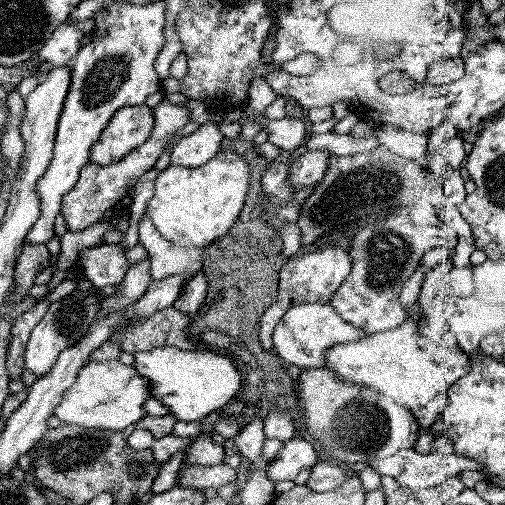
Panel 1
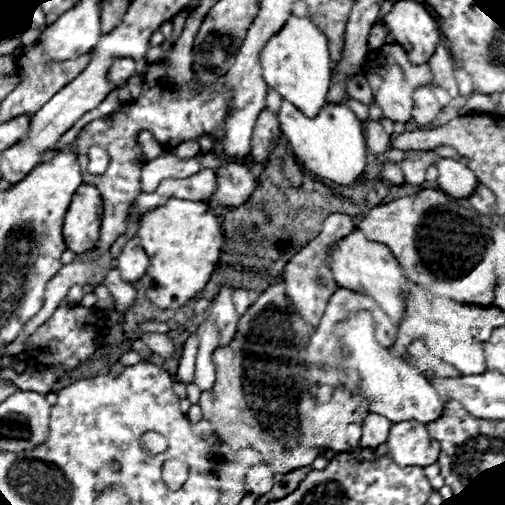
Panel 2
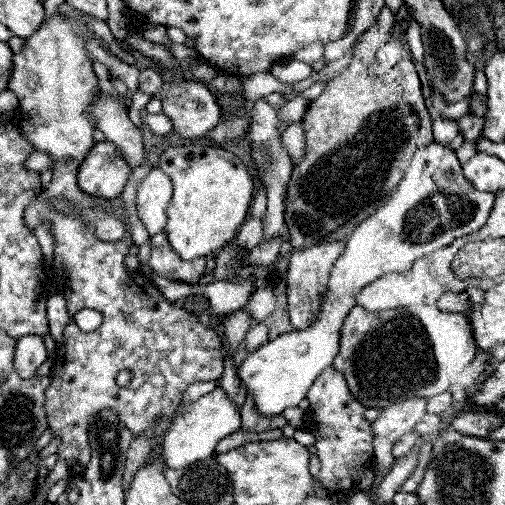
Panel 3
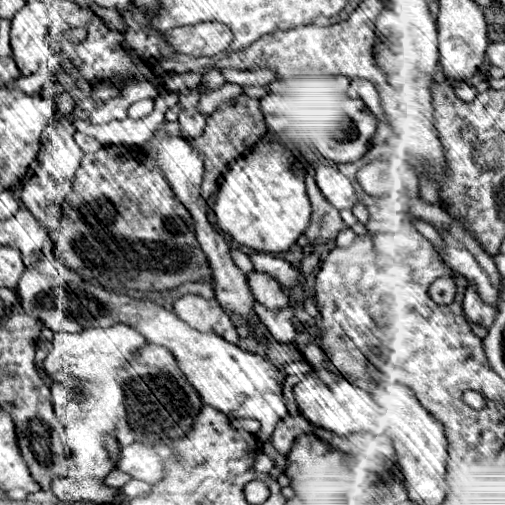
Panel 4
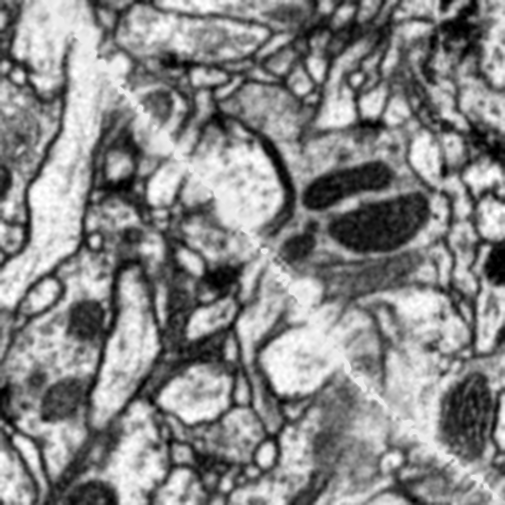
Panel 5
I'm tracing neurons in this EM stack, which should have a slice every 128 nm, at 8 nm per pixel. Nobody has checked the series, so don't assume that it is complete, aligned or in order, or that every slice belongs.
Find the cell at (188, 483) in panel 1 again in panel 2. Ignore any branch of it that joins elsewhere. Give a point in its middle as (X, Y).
(427, 107)

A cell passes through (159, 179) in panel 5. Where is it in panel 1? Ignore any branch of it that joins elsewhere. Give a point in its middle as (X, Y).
(193, 151)

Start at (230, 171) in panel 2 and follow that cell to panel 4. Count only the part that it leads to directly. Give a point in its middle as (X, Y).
(324, 223)

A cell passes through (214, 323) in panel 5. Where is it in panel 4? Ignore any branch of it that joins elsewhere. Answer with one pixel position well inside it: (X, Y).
(267, 291)

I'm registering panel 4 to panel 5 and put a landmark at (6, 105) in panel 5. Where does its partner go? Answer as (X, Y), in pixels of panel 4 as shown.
(492, 123)

